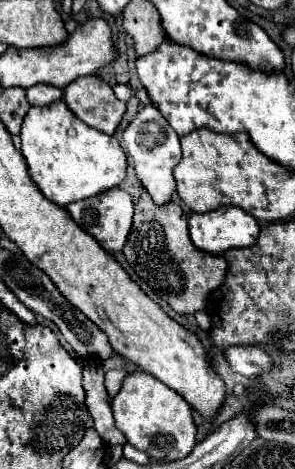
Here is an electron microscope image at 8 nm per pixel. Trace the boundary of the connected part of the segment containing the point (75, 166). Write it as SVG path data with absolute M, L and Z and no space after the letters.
M56 101L48 107L32 107L24 117L20 137L20 151L32 181L48 201L60 207L118 187L126 177L126 155L116 137L88 127L64 101Z

